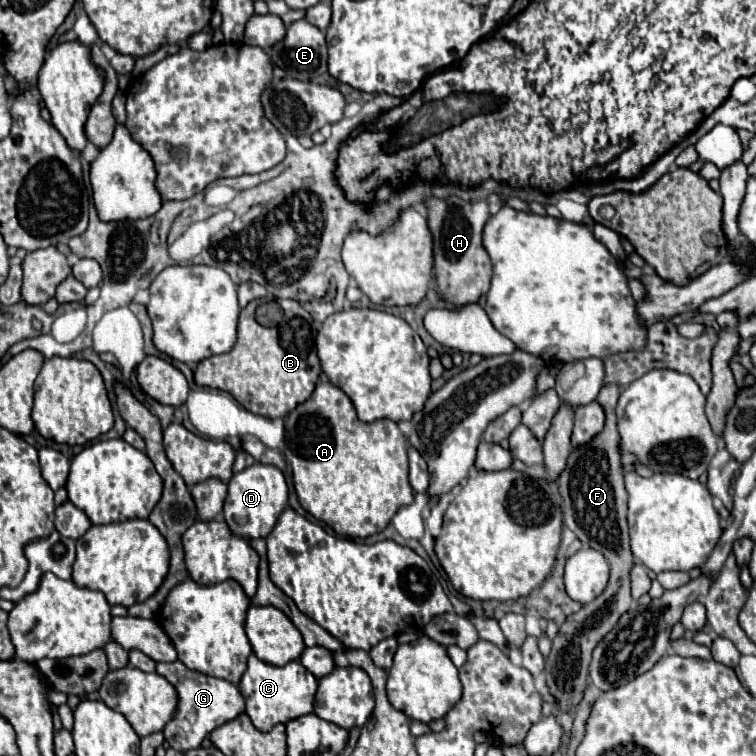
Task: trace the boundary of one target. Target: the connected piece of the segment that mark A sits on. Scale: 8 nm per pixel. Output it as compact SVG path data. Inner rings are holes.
M318 383L308 401L300 403L286 419L284 457L292 465L300 505L318 521L328 523L346 537L368 537L386 529L394 513L412 503L414 491L408 483L408 439L392 419L364 423L358 419L350 397L332 383Z

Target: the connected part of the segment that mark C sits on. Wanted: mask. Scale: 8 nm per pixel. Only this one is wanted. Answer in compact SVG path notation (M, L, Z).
M250 655L248 669L244 671L238 687L246 699L246 713L252 719L254 727L260 731L268 731L276 723L288 723L290 719L312 713L316 685L316 677L308 673L308 669L304 669L300 661L290 661L282 667L276 667L260 661L256 655Z

